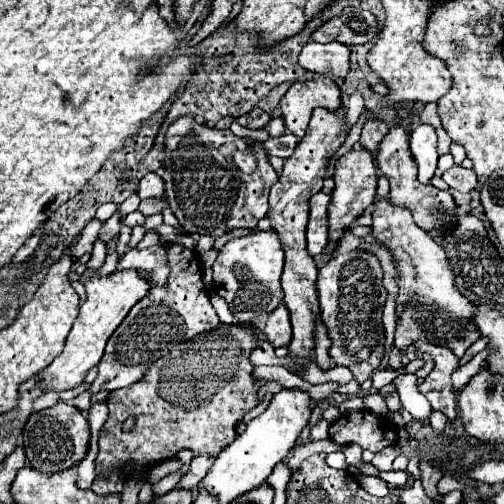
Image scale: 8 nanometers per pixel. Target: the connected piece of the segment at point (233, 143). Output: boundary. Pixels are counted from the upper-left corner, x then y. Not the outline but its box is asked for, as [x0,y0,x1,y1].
[164,114,278,236]

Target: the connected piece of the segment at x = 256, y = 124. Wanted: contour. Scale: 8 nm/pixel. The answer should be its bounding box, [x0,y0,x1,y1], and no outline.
[236,108,270,128]

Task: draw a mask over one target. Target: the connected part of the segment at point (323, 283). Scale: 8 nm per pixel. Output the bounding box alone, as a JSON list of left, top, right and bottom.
[316,248,386,382]

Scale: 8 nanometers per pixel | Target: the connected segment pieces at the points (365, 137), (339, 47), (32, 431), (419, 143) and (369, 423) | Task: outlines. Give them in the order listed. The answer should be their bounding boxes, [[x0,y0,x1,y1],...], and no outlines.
[[360,118,388,154],[298,42,350,78],[24,402,90,474],[410,124,438,184],[328,410,398,452]]

